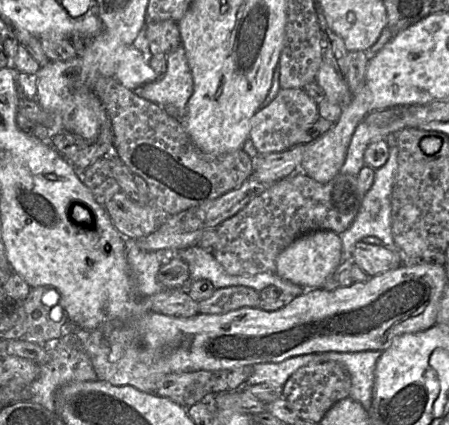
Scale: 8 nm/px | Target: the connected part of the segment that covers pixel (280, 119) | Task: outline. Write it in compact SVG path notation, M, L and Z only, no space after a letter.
M301 88L281 89L275 99L252 117L249 138L259 154L282 152L304 144L304 137L320 118L318 104Z

